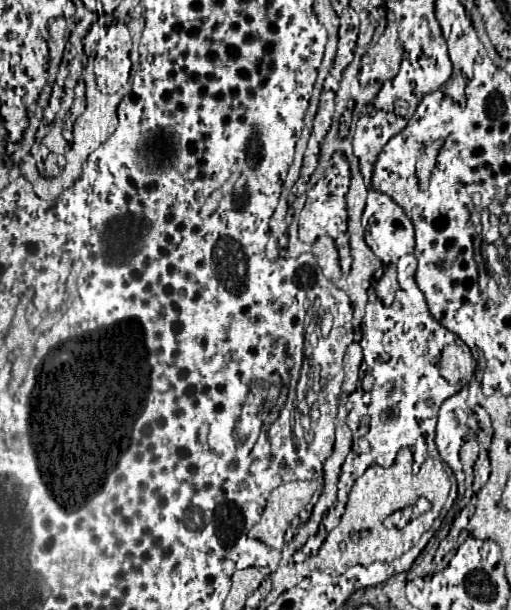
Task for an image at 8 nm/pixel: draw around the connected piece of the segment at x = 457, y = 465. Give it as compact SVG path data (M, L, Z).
M468 385L464 386L455 395L451 395L449 399L443 401L438 413L435 443L441 459L453 469L455 479L457 479L457 499L463 496L469 496L466 483L473 482L473 474L463 473L463 465L461 465L460 449L465 443L467 437L467 420L470 414L473 414L470 409L467 409Z

